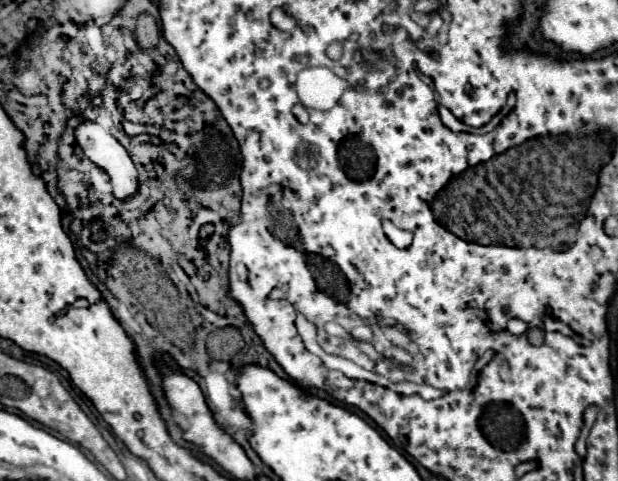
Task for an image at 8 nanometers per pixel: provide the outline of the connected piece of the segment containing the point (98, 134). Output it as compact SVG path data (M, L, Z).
M95 119L81 121L75 127L75 139L83 153L109 175L117 199L127 199L137 193L137 169L129 153Z

